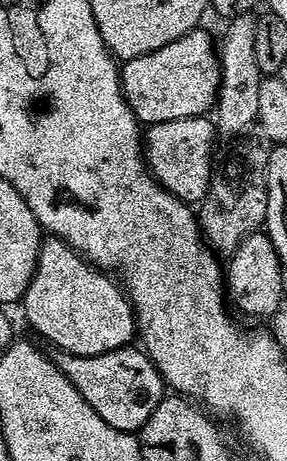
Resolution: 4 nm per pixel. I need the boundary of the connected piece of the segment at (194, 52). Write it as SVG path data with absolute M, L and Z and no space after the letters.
M204 29L189 31L171 41L171 45L163 45L163 49L155 49L143 57L126 59L119 70L121 91L142 125L205 115L217 102L221 81L219 51L215 39Z

